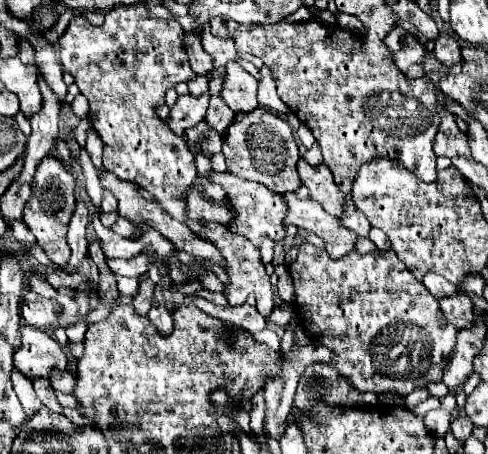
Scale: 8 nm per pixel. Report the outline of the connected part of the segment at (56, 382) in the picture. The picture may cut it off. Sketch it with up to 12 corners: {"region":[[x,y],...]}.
{"region":[[68,370],[52,374],[52,388],[70,394],[76,376]]}

